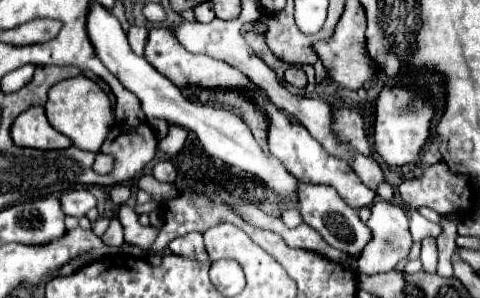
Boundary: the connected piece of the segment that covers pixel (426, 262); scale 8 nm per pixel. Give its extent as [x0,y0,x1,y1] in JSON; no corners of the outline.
[421,238,437,272]

